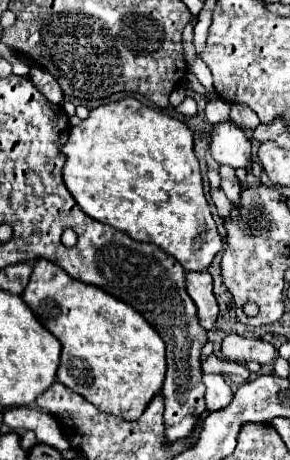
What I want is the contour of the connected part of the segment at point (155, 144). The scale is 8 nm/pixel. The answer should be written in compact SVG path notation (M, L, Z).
M126 96L118 102L94 108L86 120L70 130L70 138L62 152L68 158L64 166L64 184L90 218L110 224L134 240L160 246L166 254L180 260L184 270L206 270L214 256L222 250L222 236L218 234L210 204L204 196L192 130L182 120L176 120L144 106L132 96Z

